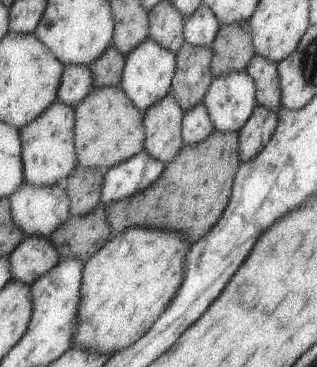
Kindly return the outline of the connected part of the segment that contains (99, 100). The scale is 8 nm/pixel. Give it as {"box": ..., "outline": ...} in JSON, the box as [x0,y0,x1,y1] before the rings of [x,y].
{"box":[74,87,144,174],"outline":[[[121,87],[95,88],[75,108],[74,144],[78,165],[101,170],[103,174],[144,150],[144,112],[139,111]]]}

